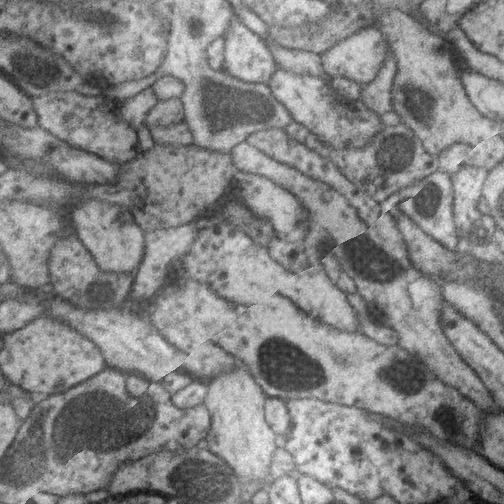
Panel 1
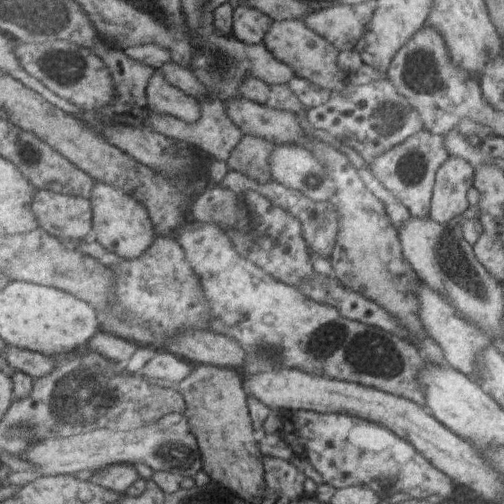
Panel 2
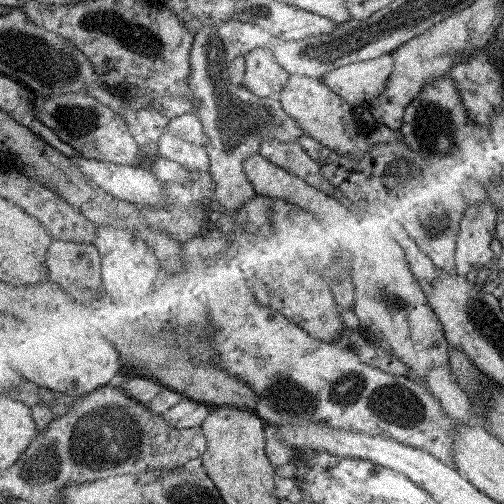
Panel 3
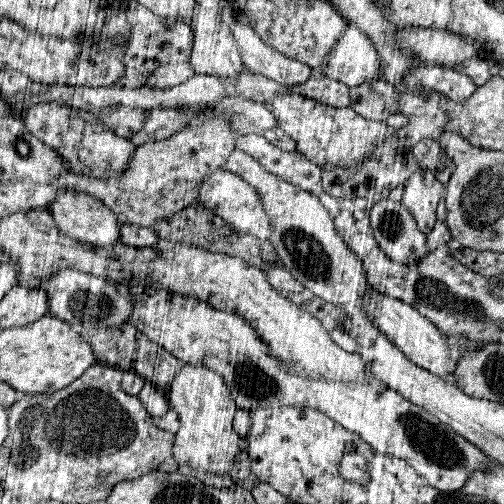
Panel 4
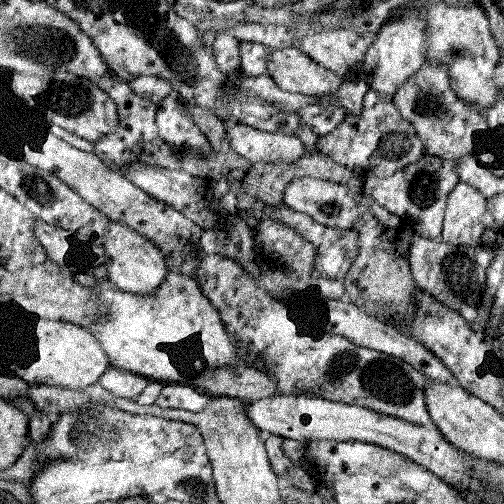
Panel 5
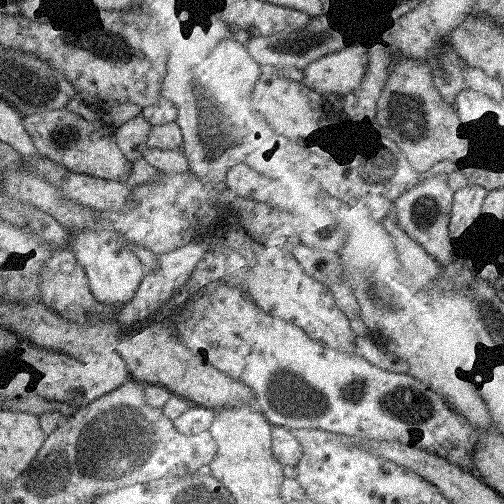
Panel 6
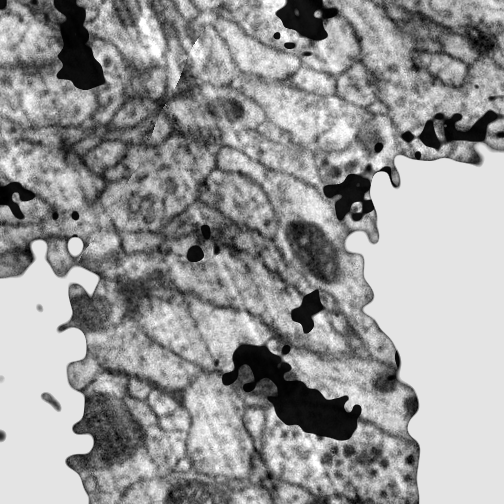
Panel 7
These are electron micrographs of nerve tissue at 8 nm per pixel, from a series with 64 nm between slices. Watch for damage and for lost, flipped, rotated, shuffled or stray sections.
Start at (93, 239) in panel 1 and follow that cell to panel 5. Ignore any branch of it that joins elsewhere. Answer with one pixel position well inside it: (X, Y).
(135, 264)

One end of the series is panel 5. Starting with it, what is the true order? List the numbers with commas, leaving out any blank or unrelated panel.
5, 2, 3, 6, 1, 7, 4

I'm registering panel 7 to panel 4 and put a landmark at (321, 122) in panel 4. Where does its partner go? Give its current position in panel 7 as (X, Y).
(312, 113)

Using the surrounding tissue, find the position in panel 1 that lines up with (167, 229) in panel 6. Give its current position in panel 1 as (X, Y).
(173, 206)

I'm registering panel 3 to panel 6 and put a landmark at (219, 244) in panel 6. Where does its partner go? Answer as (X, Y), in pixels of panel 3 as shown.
(234, 237)

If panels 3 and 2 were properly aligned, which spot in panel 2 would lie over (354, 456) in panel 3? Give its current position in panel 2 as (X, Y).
(334, 408)

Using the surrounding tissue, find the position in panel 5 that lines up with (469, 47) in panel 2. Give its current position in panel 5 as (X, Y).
(476, 72)

